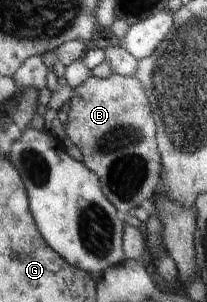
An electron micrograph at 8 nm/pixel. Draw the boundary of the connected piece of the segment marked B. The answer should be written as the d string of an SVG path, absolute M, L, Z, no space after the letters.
M112 73L108 78L101 79L92 75L86 82L83 82L74 89L74 96L72 96L69 102L71 108L70 112L67 113L68 123L65 128L67 137L78 146L78 150L82 153L83 163L87 165L92 172L95 172L96 176L99 176L101 182L104 182L104 192L108 192L108 200L111 201L113 205L116 205L116 208L119 209L120 212L128 214L128 210L132 210L132 208L136 209L136 206L142 206L144 200L150 201L150 198L154 198L162 181L162 154L158 149L157 128L154 114L151 112L150 101L147 99L147 93L143 88L143 84L134 76L125 77Z

